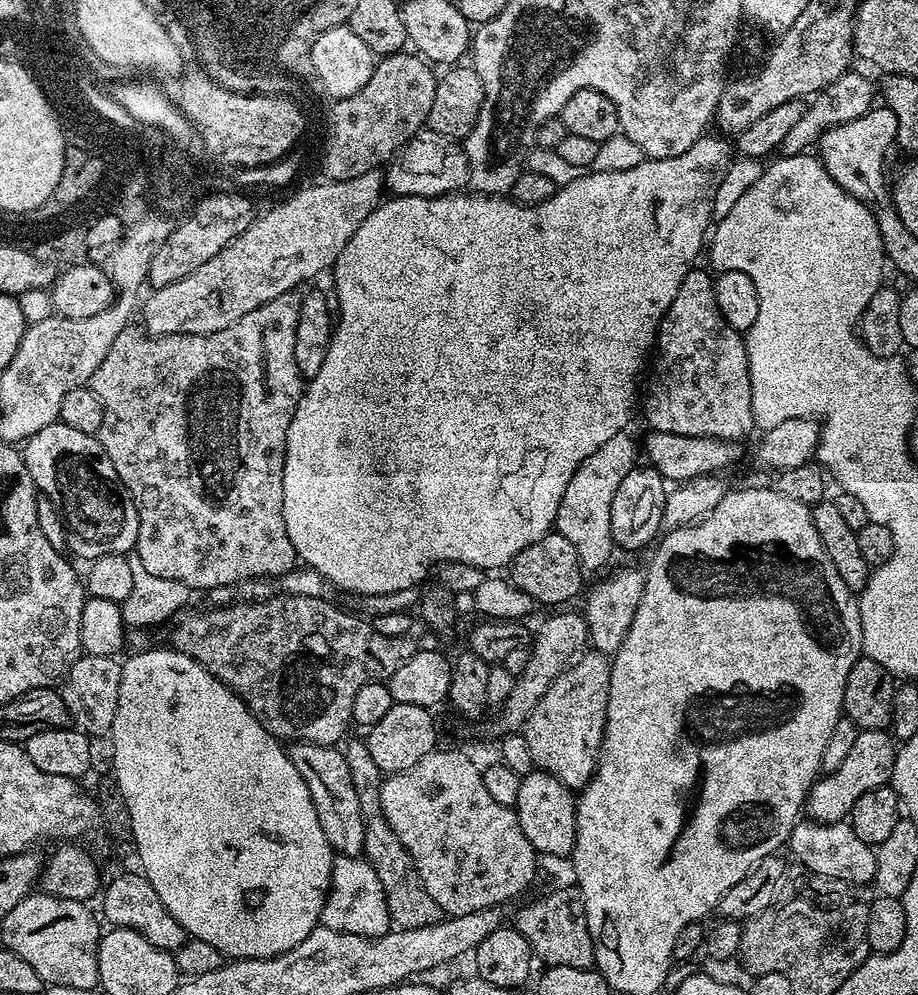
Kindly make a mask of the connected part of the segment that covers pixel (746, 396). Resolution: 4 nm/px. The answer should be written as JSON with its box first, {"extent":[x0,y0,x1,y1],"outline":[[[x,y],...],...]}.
{"extent":[642,266,753,442],"outline":[[[693,266],[686,278],[682,278],[682,286],[678,286],[678,294],[674,302],[670,302],[670,310],[666,310],[660,329],[656,332],[654,359],[646,376],[648,389],[642,392],[642,408],[644,404],[644,416],[649,424],[647,427],[653,432],[740,442],[748,431],[753,431],[750,372],[744,336],[736,332],[726,318],[722,318],[722,310],[718,310],[718,302],[714,298],[715,285],[711,275],[708,277],[700,266]]]}

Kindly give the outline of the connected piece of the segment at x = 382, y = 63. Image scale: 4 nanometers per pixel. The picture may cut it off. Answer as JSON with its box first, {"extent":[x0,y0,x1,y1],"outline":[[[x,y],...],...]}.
{"extent":[320,50,438,181],"outline":[[[408,50],[382,56],[376,61],[370,82],[366,82],[358,94],[335,101],[331,139],[322,146],[324,157],[320,160],[325,181],[349,180],[358,178],[358,174],[377,171],[427,125],[438,79],[432,71],[429,61]]]}

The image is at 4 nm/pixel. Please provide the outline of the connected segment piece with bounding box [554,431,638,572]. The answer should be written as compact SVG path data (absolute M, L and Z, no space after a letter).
M619 432L579 464L558 508L555 529L569 539L578 551L581 567L588 572L602 567L616 548L610 534L610 507L619 483L636 466L636 452L638 456L637 443L635 446L628 435Z

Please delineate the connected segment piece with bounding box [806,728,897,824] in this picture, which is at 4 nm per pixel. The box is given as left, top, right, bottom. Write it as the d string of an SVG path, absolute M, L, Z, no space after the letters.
M878 728L861 730L842 764L833 772L821 775L809 790L806 801L807 819L817 824L847 821L854 810L854 802L858 802L866 790L885 787L891 781L896 750L897 745L887 731Z

